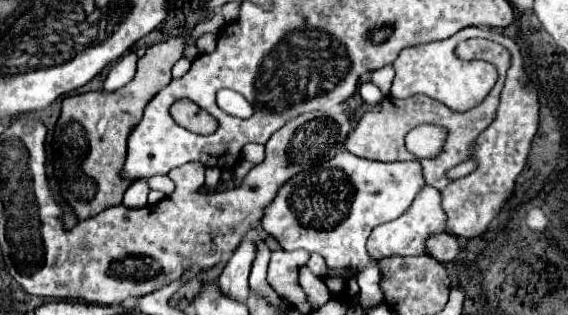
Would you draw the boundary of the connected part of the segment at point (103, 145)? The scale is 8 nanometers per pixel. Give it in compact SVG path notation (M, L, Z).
M185 37L155 43L139 59L137 73L125 87L117 91L91 91L69 95L63 99L61 115L53 131L51 163L61 203L73 207L77 221L95 217L101 211L123 201L123 193L131 183L119 177L127 153L127 135L131 133L131 127L139 123L145 103L151 101L151 97L169 83L171 67L177 59L183 57L187 45L189 43Z

